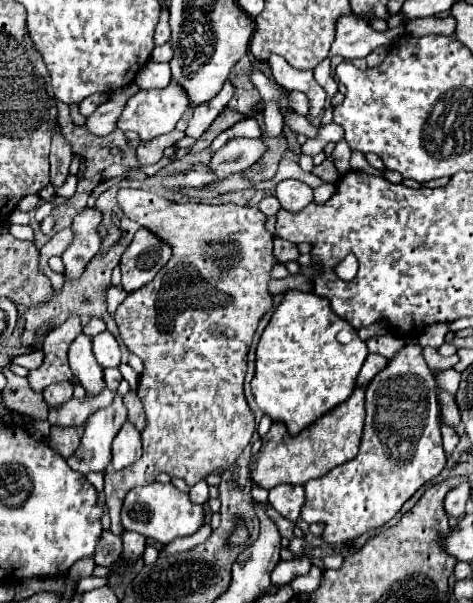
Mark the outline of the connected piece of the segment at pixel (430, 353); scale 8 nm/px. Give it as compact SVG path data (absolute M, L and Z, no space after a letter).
M423 347L423 355L425 355L425 361L431 367L431 371L443 371L443 369L449 369L457 363L457 355L455 357L441 357L435 347Z

